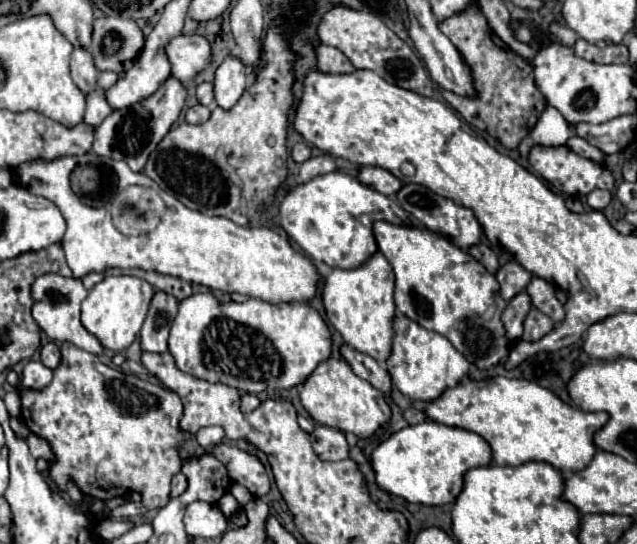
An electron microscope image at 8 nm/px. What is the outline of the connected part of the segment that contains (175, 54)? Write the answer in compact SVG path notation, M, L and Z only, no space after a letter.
M178 35L170 41L166 53L168 53L168 59L172 63L172 75L184 83L196 79L198 73L202 73L210 65L210 55L212 55L210 43L202 35Z

